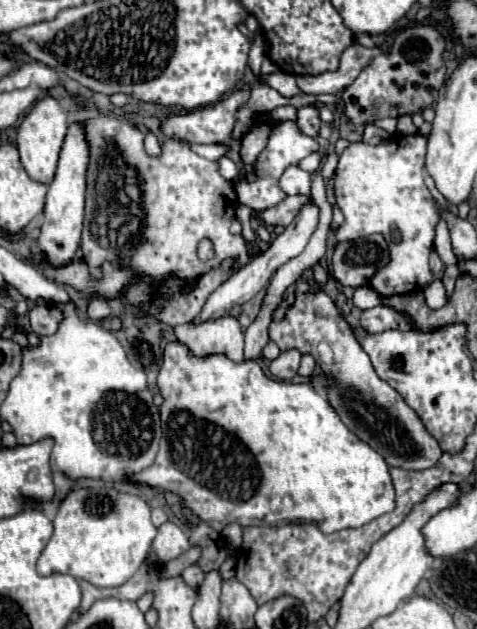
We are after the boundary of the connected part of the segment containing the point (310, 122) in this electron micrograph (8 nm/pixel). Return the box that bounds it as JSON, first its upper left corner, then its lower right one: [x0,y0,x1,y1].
[298,106,320,138]

